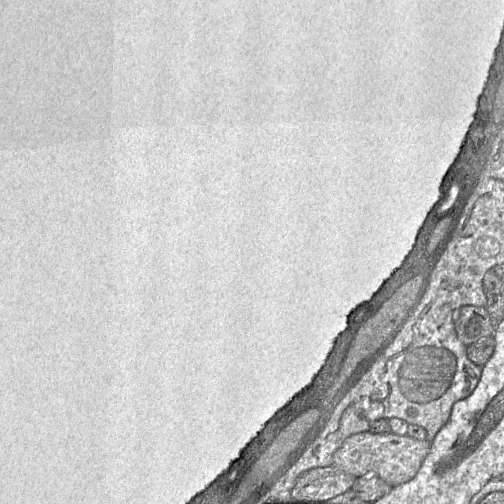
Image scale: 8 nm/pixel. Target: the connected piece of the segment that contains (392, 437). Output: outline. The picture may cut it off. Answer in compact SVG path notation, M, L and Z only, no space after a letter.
M361 432L348 437L333 455L333 464L356 478L377 476L392 487L412 480L428 455L431 443L393 433L372 434Z

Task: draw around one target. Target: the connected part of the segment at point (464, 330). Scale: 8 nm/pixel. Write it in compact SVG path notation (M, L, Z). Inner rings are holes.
M462 306L454 310L453 320L457 337L465 346L493 336L496 327L483 306Z

